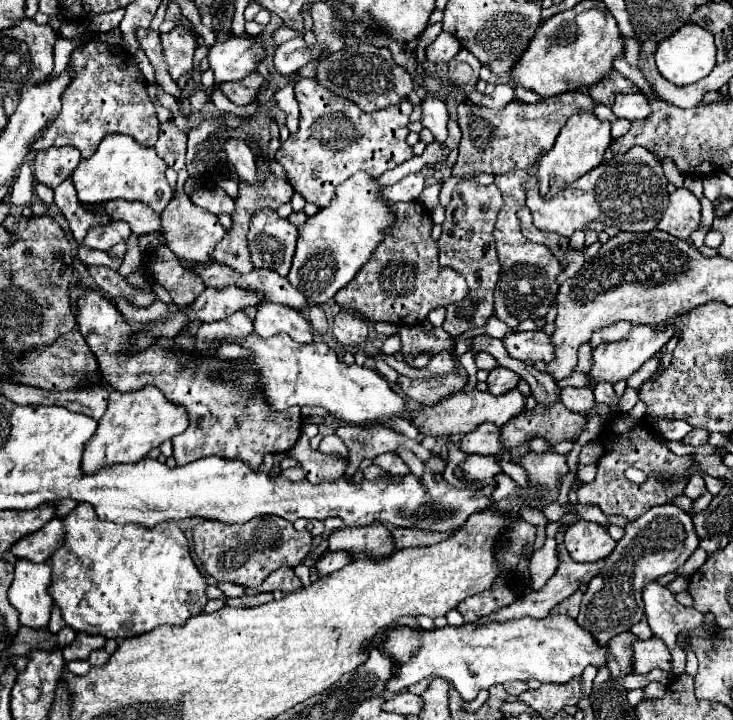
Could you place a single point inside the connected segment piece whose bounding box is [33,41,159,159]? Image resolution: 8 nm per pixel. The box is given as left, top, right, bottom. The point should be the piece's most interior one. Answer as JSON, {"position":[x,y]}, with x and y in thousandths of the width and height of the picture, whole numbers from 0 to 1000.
{"position":[149,132]}

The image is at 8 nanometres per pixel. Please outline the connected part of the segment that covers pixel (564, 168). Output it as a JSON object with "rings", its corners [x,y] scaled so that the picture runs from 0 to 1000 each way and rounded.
{"rings":[[[804,154],[784,157],[774,168],[774,174],[765,179],[765,185],[763,185],[754,207],[735,218],[735,226],[733,226],[733,249],[735,249],[738,268],[744,271],[749,265],[749,246],[752,243],[763,246],[771,254],[782,254],[793,243],[798,243],[801,238],[806,238],[809,232],[820,229],[823,226],[823,215],[825,215],[825,210],[828,210],[831,201],[834,201],[834,171],[831,168],[817,168]]]}

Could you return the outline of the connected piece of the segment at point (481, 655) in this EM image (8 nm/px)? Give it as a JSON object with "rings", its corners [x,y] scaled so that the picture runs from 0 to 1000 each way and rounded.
{"rings":[[[746,854],[741,860],[714,857],[714,860],[689,863],[689,865],[664,865],[651,871],[645,865],[634,865],[629,871],[604,871],[604,874],[574,876],[574,879],[558,871],[550,871],[531,879],[531,885],[523,893],[523,904],[531,907],[531,913],[542,921],[542,932],[544,932],[544,938],[528,949],[528,960],[544,963],[580,940],[604,940],[621,951],[621,957],[634,974],[645,974],[656,957],[667,957],[670,951],[692,949],[692,946],[733,943],[738,949],[768,951],[790,940],[801,924],[823,926],[828,921],[828,907],[831,907],[825,896],[817,896],[809,888],[809,882],[804,882],[804,876],[790,871],[787,863],[774,854]]]}

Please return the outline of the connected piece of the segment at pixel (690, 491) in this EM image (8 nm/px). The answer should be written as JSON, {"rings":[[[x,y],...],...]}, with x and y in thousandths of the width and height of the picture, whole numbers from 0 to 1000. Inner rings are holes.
{"rings":[[[945,658],[933,679],[933,688],[943,694],[952,693],[963,682],[960,665],[951,658]]]}

